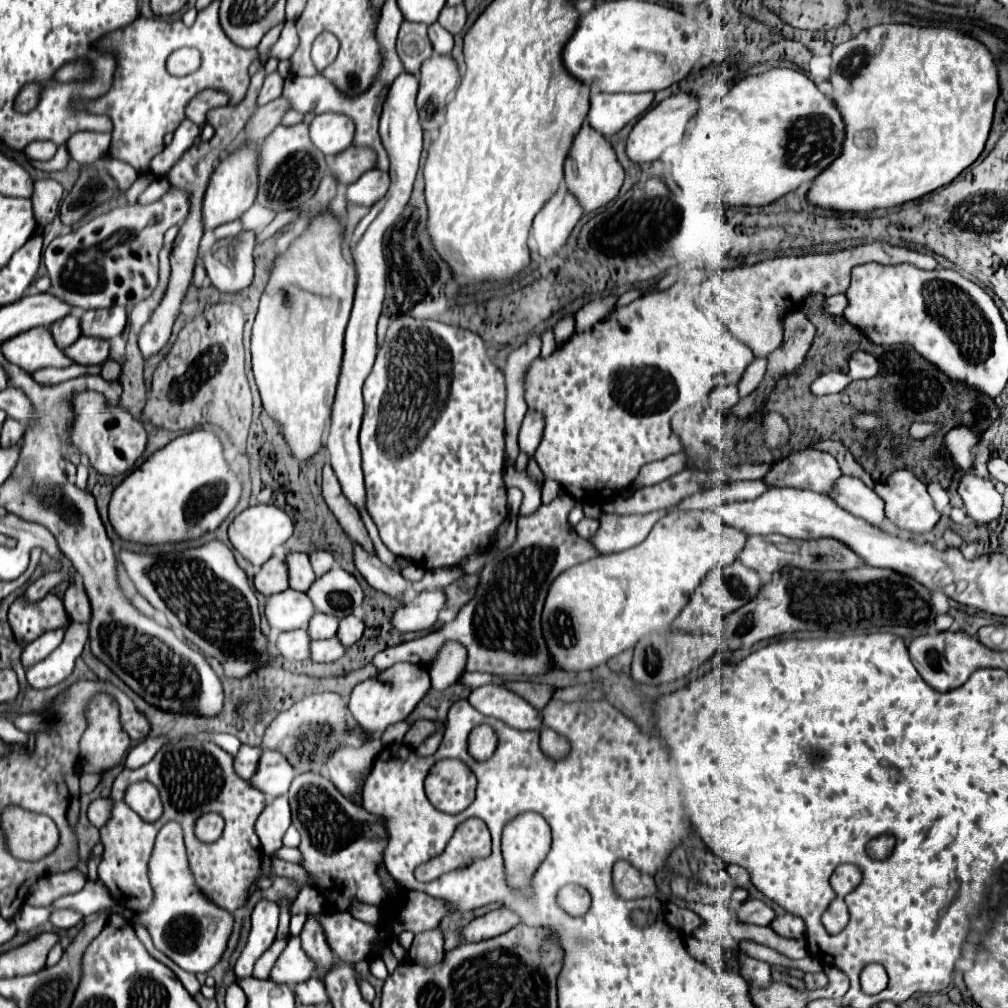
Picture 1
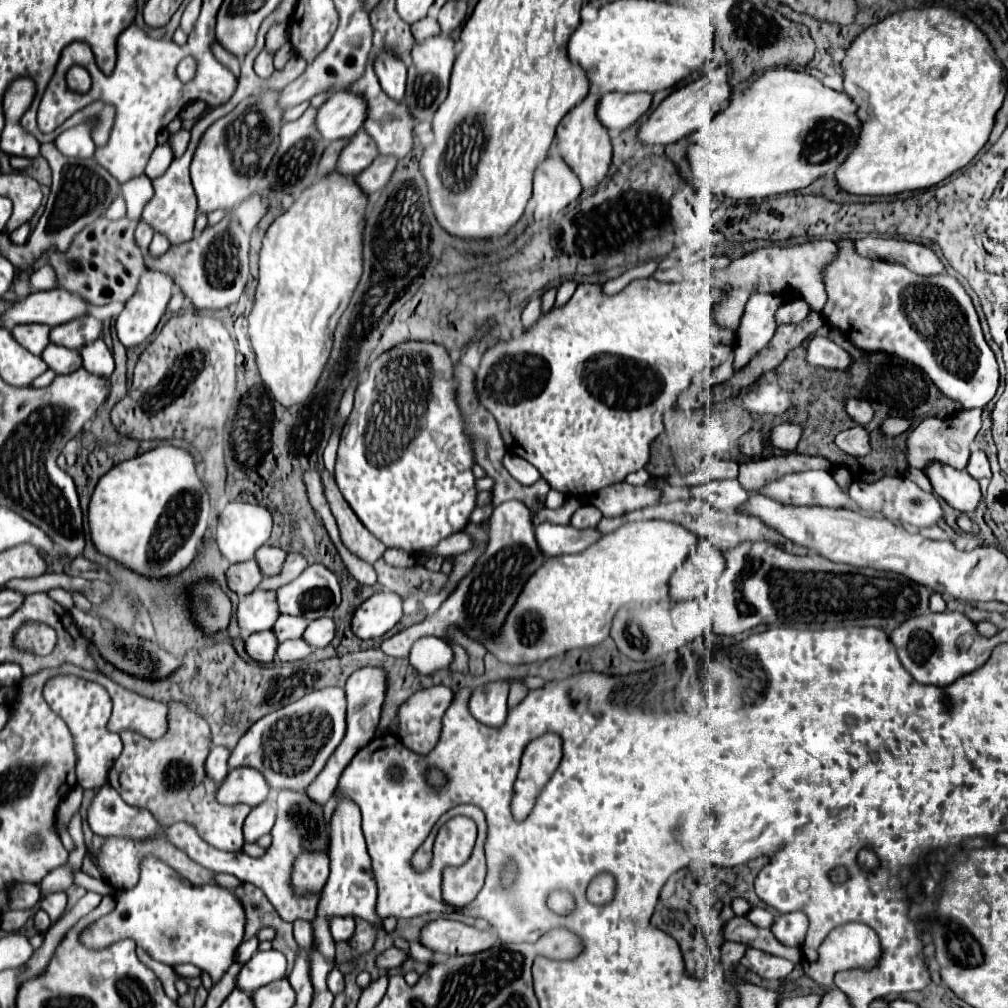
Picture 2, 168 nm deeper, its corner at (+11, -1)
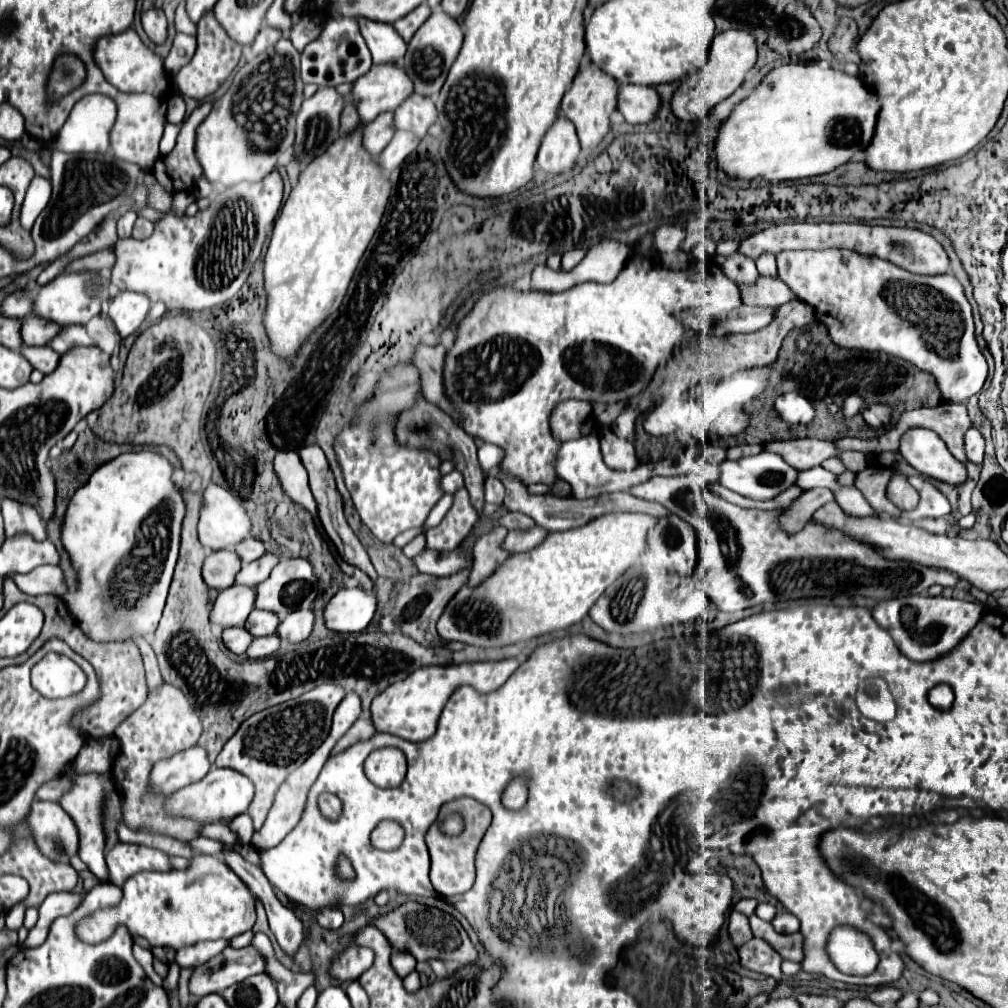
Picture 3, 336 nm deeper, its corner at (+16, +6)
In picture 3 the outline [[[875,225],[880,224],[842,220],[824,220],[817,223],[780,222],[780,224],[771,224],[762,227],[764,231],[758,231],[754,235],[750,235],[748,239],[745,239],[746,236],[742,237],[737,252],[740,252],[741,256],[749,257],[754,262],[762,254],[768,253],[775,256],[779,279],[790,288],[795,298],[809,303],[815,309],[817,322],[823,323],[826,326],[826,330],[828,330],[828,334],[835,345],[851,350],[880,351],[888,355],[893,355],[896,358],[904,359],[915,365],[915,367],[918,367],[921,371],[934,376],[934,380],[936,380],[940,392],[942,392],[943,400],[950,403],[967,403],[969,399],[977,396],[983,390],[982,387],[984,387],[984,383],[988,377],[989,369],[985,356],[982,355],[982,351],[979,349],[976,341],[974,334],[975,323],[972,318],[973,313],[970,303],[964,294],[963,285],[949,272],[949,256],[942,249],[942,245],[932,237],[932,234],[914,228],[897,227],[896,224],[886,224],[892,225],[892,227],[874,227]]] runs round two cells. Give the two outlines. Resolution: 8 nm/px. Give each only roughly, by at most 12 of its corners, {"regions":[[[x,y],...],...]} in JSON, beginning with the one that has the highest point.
{"regions":[[[842,220],[780,222],[742,237],[737,252],[836,247],[920,275],[949,273],[932,234]],[[836,247],[783,251],[779,279],[835,345],[934,376],[988,363],[963,285]]]}

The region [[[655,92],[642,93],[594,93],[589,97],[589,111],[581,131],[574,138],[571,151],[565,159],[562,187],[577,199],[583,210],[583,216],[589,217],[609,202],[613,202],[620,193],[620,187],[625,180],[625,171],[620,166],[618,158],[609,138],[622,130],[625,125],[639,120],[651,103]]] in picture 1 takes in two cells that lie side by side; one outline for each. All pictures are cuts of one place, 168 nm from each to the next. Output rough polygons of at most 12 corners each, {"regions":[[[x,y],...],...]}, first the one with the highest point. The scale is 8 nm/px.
{"regions":[[[655,92],[594,93],[585,122],[603,137],[639,120]],[[587,122],[565,159],[562,187],[586,217],[625,180],[609,138]]]}

